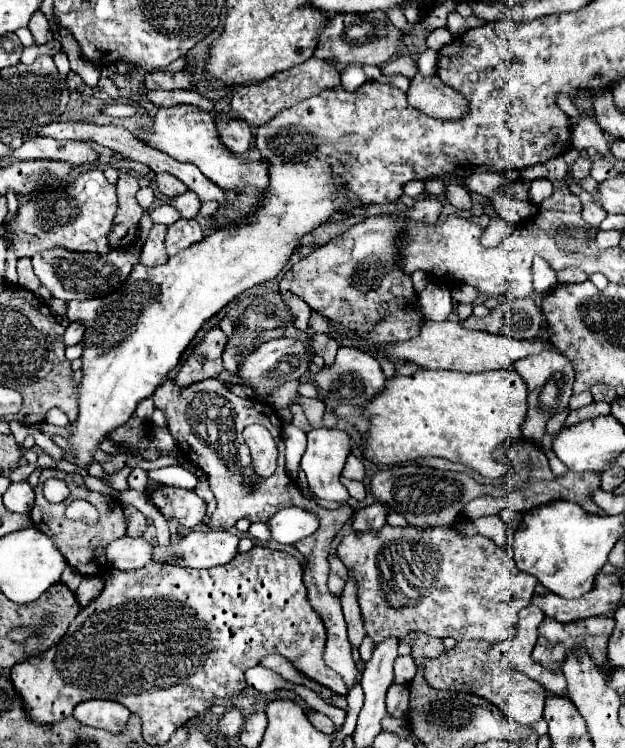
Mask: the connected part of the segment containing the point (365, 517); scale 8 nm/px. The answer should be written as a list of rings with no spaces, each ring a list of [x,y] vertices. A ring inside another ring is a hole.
[[[380,502],[376,504],[370,504],[366,508],[360,508],[354,512],[354,518],[352,518],[352,530],[358,532],[358,530],[380,530],[384,524],[386,524],[386,512],[388,508]]]

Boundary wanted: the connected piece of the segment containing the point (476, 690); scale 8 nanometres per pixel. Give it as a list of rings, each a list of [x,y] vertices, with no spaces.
[[[462,640],[452,650],[446,650],[442,656],[424,662],[426,680],[436,690],[452,690],[486,698],[512,720],[520,724],[534,724],[536,720],[542,718],[546,690],[542,694],[542,686],[536,680],[510,668],[506,658],[508,650],[510,642],[486,644],[482,640]]]

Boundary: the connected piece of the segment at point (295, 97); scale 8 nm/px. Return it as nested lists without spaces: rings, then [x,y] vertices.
[[[310,58],[298,66],[292,66],[288,70],[282,70],[282,72],[270,76],[270,80],[236,88],[232,102],[230,102],[230,116],[234,116],[234,112],[236,112],[236,116],[246,120],[248,124],[262,126],[280,110],[286,110],[286,108],[298,104],[300,100],[312,98],[314,94],[320,94],[326,88],[336,88],[338,84],[340,84],[340,72],[332,62],[326,62],[320,58]]]

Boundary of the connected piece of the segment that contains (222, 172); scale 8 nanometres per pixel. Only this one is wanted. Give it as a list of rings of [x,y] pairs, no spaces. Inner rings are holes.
[[[172,106],[172,108],[158,108],[154,124],[150,130],[144,130],[140,140],[146,144],[166,152],[178,162],[190,162],[200,168],[200,172],[218,184],[222,190],[228,192],[244,192],[246,186],[256,186],[256,190],[262,194],[268,188],[268,170],[262,160],[258,162],[242,162],[238,156],[228,152],[222,142],[218,140],[214,118],[212,114],[198,110],[196,106]]]

